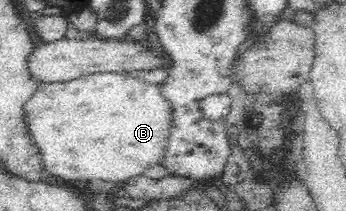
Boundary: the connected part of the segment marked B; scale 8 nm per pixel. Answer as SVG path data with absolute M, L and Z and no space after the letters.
M114 72L90 74L64 82L42 83L40 90L28 102L28 120L26 122L28 122L32 137L36 139L36 145L40 147L44 175L60 176L60 178L69 181L100 179L106 182L123 182L129 178L143 175L146 170L150 170L154 166L162 165L164 156L166 156L166 148L168 148L168 136L170 135L170 128L172 128L172 120L174 120L174 105L164 97L164 93L160 91L160 88L160 84L148 84L144 80L138 80L136 75L131 74L128 76Z

